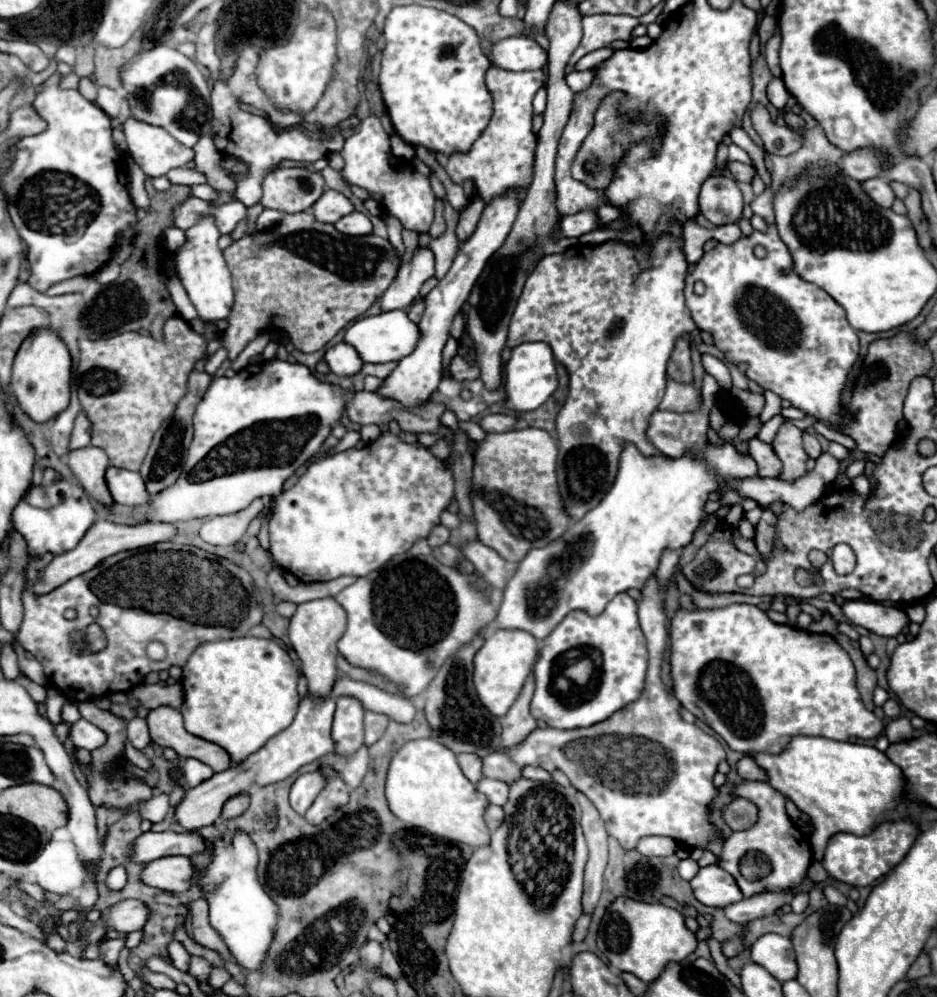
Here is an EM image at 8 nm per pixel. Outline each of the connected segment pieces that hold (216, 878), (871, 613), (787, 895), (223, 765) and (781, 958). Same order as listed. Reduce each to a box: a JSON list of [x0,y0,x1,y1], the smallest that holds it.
[[198,829,278,971],[842,599,908,637],[724,877,816,923],[146,707,230,771],[750,935,796,981]]

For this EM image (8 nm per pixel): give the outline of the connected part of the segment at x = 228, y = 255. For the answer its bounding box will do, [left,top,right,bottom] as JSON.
[220,211,402,361]

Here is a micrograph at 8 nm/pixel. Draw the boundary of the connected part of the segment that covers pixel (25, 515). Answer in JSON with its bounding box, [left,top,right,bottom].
[12,479,96,559]

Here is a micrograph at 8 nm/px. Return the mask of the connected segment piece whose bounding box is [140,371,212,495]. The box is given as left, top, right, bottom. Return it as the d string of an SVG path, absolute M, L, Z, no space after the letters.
M192 371L190 373L190 379L188 379L188 395L178 403L176 411L172 417L168 417L160 429L156 431L154 435L154 441L150 445L150 451L140 467L140 475L146 483L146 491L150 495L156 495L168 487L172 487L176 483L176 479L180 477L184 465L186 465L186 457L188 457L188 447L192 443L192 435L194 435L194 423L192 423L192 417L194 417L194 411L198 407L198 403L202 401L208 385L210 385L212 377L208 373L198 373L198 371Z

